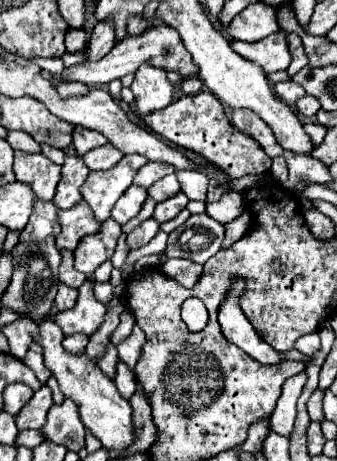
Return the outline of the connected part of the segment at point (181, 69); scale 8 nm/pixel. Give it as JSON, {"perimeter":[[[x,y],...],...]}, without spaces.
{"perimeter":[[[161,24],[161,26],[153,26],[153,28],[145,30],[143,36],[127,34],[121,42],[117,42],[113,46],[113,50],[103,60],[75,64],[75,66],[65,68],[61,72],[61,80],[63,82],[81,82],[81,84],[87,84],[87,86],[99,86],[99,84],[107,84],[115,78],[123,78],[125,74],[137,72],[137,68],[145,60],[153,60],[153,64],[161,64],[161,68],[165,68],[165,70],[175,70],[183,78],[197,74],[197,66],[191,62],[191,56],[185,50],[185,46],[181,44],[181,38],[177,36],[177,32],[173,32],[173,28]]]}

